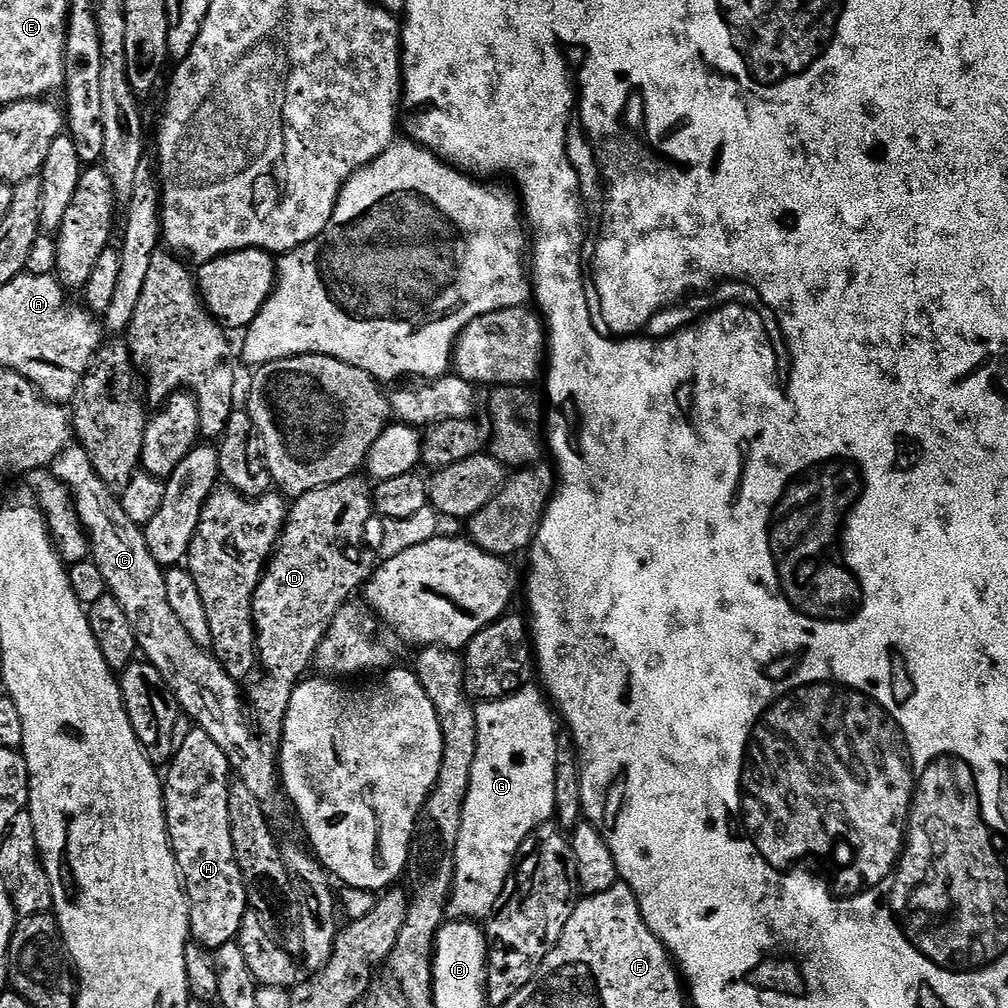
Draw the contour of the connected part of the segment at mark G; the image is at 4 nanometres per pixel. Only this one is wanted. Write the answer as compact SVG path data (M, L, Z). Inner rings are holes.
M525 686L512 696L476 708L478 742L456 843L456 875L450 893L453 917L487 917L505 895L522 842L535 828L553 819L555 719L553 705L536 686Z

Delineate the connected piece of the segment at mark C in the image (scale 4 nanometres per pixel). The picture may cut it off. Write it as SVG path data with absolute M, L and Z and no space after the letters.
M78 444L71 445L54 461L64 464L64 460L68 460L68 468L64 468L61 481L68 486L80 521L89 533L91 559L100 569L102 578L106 579L109 595L122 606L129 619L137 649L170 686L181 711L210 735L226 754L229 769L235 777L249 787L261 804L271 806L280 795L278 766L273 755L271 758L265 752L250 730L239 681L231 678L207 649L198 647L178 616L173 614L167 597L165 571L152 556L143 527L126 514L115 491L98 477L84 448Z

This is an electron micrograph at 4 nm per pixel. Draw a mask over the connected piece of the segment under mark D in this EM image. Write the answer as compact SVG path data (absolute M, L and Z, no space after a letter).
M359 475L349 476L342 482L304 492L291 501L288 520L280 534L278 547L263 569L264 577L261 580L259 577L252 593L252 621L256 630L258 660L262 668L264 666L268 671L269 678L276 683L258 685L252 696L260 711L260 724L272 742L279 741L283 733L284 715L292 697L293 685L313 663L316 648L328 633L329 624L336 619L336 611L351 597L348 595L355 588L363 589L367 585L379 565L377 553L356 554L364 538L364 527L367 526L368 519L373 519L374 516L373 489L367 479L360 479Z

